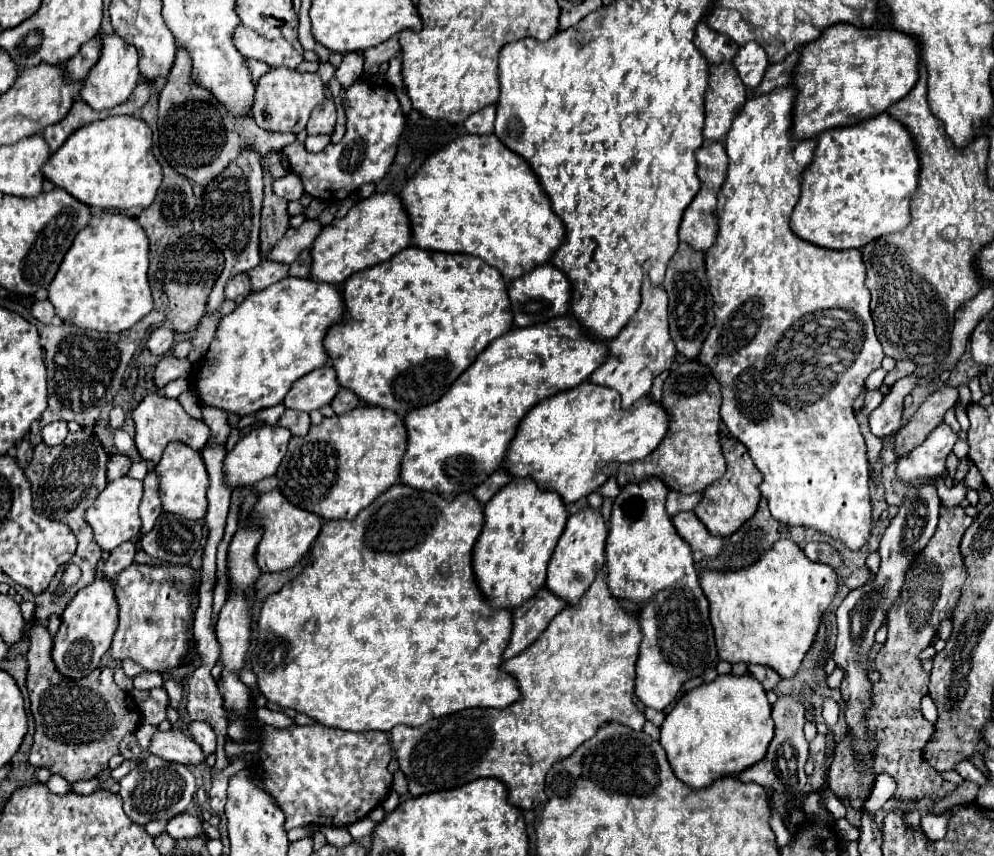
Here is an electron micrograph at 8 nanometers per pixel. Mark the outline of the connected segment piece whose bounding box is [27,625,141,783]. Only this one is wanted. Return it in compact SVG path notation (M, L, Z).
M33 625L29 629L29 639L27 689L37 727L29 763L33 767L49 767L71 783L93 779L109 769L109 759L119 753L121 739L137 731L141 713L137 705L131 703L133 699L115 685L109 667L99 667L83 679L69 679L53 665L53 639L47 627Z

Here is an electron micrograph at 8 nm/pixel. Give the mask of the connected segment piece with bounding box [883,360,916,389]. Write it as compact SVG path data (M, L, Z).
M898 360L895 368L889 372L887 377L885 377L883 387L885 387L885 389L889 389L889 387L891 387L891 385L893 385L897 380L913 373L915 368L916 366L912 361Z

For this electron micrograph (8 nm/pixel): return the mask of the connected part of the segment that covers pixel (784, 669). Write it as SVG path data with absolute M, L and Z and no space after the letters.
M779 539L761 561L753 563L741 573L701 573L701 587L711 607L711 625L715 629L717 653L727 663L759 663L775 669L781 677L795 677L807 651L811 649L823 613L837 595L839 579L833 567L821 561L807 559L805 551L791 539Z

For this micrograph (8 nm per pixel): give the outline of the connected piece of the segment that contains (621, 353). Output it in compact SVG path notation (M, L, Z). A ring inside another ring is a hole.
M645 275L641 295L643 295L641 307L625 325L625 329L609 345L609 351L611 351L609 361L605 361L605 365L601 365L601 369L597 369L593 377L589 377L589 381L597 385L617 389L621 393L621 405L625 405L625 409L631 407L639 397L649 393L653 379L661 375L665 369L669 369L677 355L675 343L669 335L669 313L667 313L669 295L665 287L653 285L649 281L649 275Z

